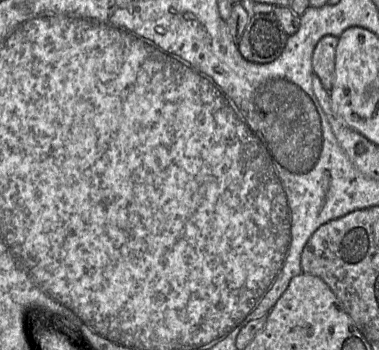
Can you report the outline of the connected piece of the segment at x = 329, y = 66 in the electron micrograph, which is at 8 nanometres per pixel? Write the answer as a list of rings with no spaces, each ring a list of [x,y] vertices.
[[[326,35],[322,37],[312,55],[313,73],[316,74],[324,88],[331,90],[335,76],[335,53],[339,37]]]

